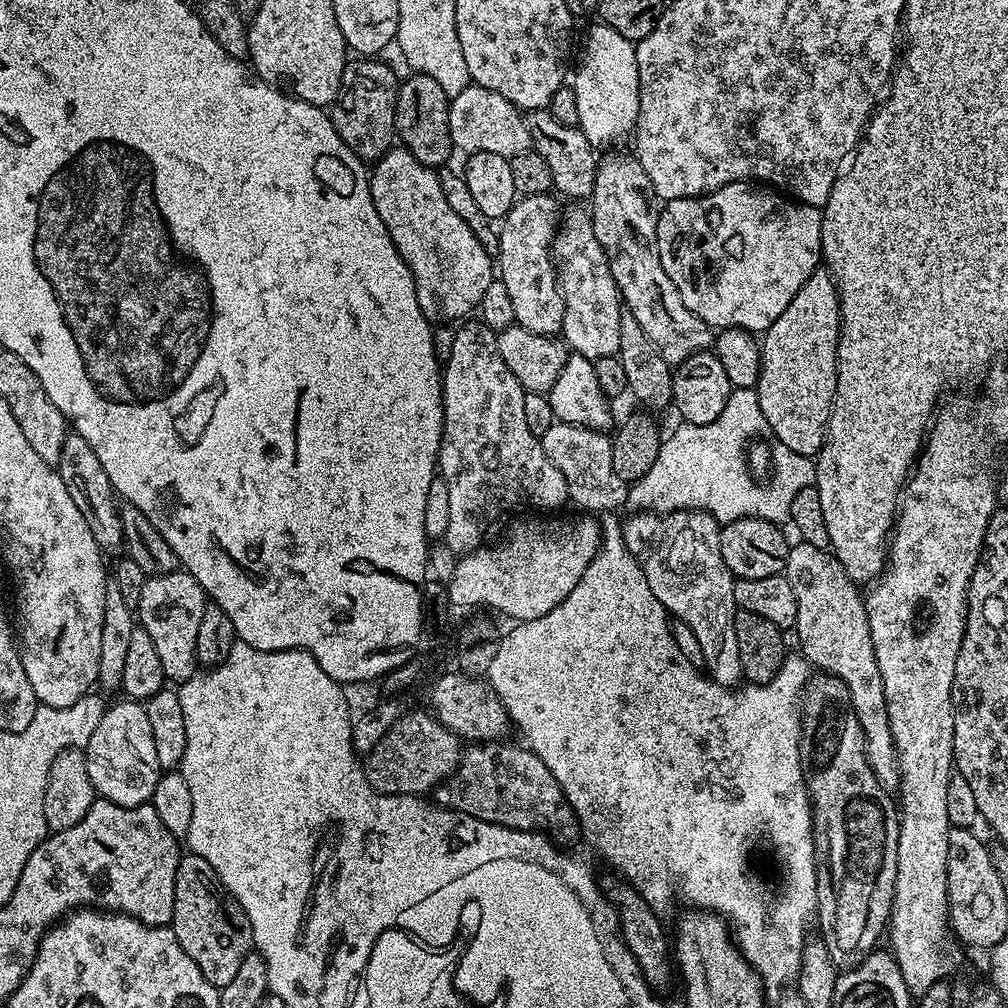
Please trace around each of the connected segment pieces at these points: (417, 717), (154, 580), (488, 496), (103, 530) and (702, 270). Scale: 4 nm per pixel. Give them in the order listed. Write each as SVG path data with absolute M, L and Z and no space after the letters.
M408 712L400 721L390 726L389 732L367 754L363 770L376 792L385 792L387 796L431 793L460 763L461 737L438 723L435 716L424 712Z
M177 570L170 574L150 576L144 581L134 612L139 627L150 634L158 659L162 661L162 670L169 681L183 682L197 675L196 642L205 607L206 597L202 586L189 572Z
M464 322L456 328L454 334L454 342L452 343L452 353L447 363L442 368L442 383L444 386L444 429L442 430L442 438L440 439L440 455L438 457L438 472L446 482L446 490L450 493L450 522L446 526L446 534L442 537L443 543L447 544L448 549L455 554L463 554L472 552L473 549L481 547L484 531L491 526L492 520L499 518L503 512L512 512L521 504L524 508L560 508L563 504L569 503L568 487L566 486L566 478L562 478L562 470L558 470L558 466L554 466L554 462L550 462L550 458L546 458L546 450L542 450L540 445L540 437L530 434L530 430L526 426L526 417L522 402L524 401L525 390L518 382L518 378L514 378L514 374L510 374L510 369L506 367L506 362L502 362L502 358L498 354L498 346L496 345L497 333L493 329L487 328L483 322L475 322L476 324L468 324L472 322Z
M69 433L66 442L63 443L56 469L63 484L67 487L67 493L74 501L74 506L81 511L82 518L86 520L86 524L100 548L108 552L118 546L121 547L123 536L116 495L112 490L112 483L102 469L102 462L94 454L88 440L76 433Z
M736 180L732 184L722 186L717 192L710 192L703 196L687 196L681 200L669 200L663 207L659 209L660 217L656 231L656 249L658 258L662 258L662 270L666 270L666 274L670 274L670 282L674 282L674 286L678 286L678 294L682 294L682 302L685 306L694 314L698 314L698 318L702 318L702 322L709 324L713 330L743 328L751 334L767 332L768 327L786 310L786 306L790 306L790 302L794 302L794 294L798 294L798 290L802 290L806 278L810 278L810 274L817 271L818 265L821 263L821 209L809 204L801 204L771 187L761 186L759 183L747 180Z

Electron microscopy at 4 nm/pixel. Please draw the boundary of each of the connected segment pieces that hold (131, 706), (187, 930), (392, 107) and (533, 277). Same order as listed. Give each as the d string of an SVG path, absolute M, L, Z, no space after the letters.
M127 698L121 704L105 707L102 718L90 742L82 750L86 758L86 770L90 770L90 782L96 787L97 797L114 802L123 808L147 804L158 786L162 769L158 762L158 750L154 750L154 734L146 719L143 703Z
M191 854L181 855L174 874L174 914L170 925L178 946L202 970L202 978L218 990L231 982L242 966L242 958L253 951L250 922L242 906L233 898L206 858Z
M352 58L344 65L344 82L330 106L334 130L361 160L375 162L393 147L396 136L396 72L380 58Z
M552 194L520 196L499 225L500 245L494 253L498 278L510 293L516 324L543 336L556 336L564 326L564 299L556 280L556 261L551 250L558 227L555 199Z

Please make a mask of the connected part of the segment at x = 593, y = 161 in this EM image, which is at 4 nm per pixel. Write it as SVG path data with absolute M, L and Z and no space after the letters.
M533 108L524 116L526 130L530 130L532 139L531 151L542 154L546 158L546 166L550 166L552 187L561 197L573 196L576 200L587 201L594 190L598 148L587 140L586 134L579 127L562 126L553 116L542 108Z

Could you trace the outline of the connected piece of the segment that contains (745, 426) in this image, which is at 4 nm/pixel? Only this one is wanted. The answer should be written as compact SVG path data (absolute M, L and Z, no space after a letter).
M733 388L728 396L726 406L714 422L705 424L679 425L666 439L658 450L658 458L654 458L654 466L646 470L642 479L635 481L628 489L627 507L632 510L651 510L653 512L678 512L695 510L708 512L721 526L734 522L738 518L762 518L772 524L783 525L791 514L791 502L803 487L810 487L816 482L816 461L813 457L794 454L786 446L777 443L772 448L771 473L766 482L761 482L749 472L746 449L750 442L757 439L756 432L764 432L766 425L762 406L758 406L758 394L753 388Z

